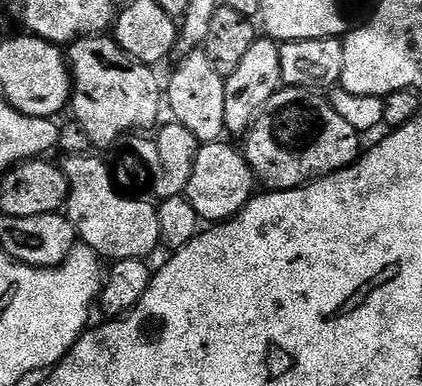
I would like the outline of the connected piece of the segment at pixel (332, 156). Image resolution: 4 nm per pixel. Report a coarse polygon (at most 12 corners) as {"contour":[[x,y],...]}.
{"contour":[[282,88],[243,135],[255,181],[297,190],[353,166],[356,133]]}

